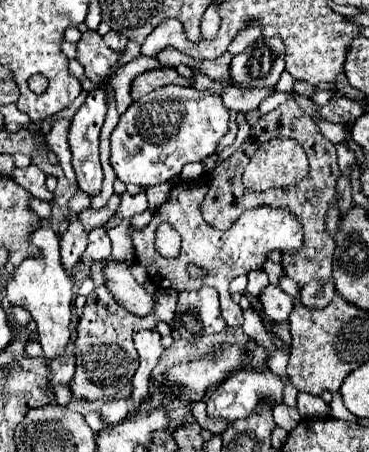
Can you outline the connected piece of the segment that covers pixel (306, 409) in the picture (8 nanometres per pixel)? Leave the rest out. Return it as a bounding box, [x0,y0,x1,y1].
[297,393,331,419]

